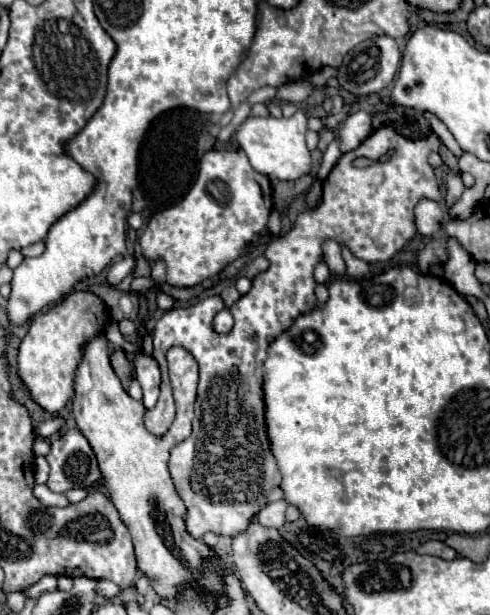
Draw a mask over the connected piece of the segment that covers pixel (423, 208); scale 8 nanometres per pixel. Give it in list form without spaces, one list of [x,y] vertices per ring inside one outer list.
[[[419,200],[415,206],[415,224],[419,234],[423,236],[435,236],[441,230],[443,222],[443,210],[433,200]]]

